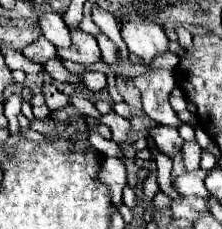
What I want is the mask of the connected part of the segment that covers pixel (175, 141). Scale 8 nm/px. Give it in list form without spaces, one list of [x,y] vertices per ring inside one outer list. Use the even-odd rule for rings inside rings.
[[[154,125],[154,127],[148,127],[148,135],[156,141],[156,147],[166,153],[166,155],[172,155],[174,149],[182,147],[182,137],[178,135],[176,129],[172,127],[166,127],[166,125]]]

